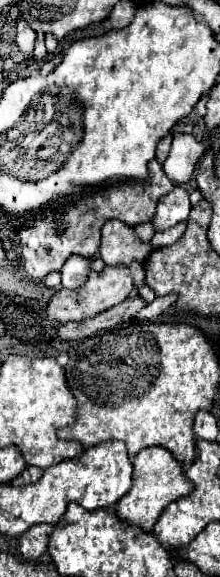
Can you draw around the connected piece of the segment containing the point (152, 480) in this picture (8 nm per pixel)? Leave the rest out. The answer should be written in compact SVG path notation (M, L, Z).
M147 447L141 453L137 453L137 457L133 459L133 471L135 471L133 489L117 503L117 513L121 513L125 521L133 521L141 525L141 529L145 531L153 529L157 517L161 515L161 509L167 507L167 503L185 497L195 489L193 481L185 477L183 465L175 457L171 457L171 453L165 447Z

